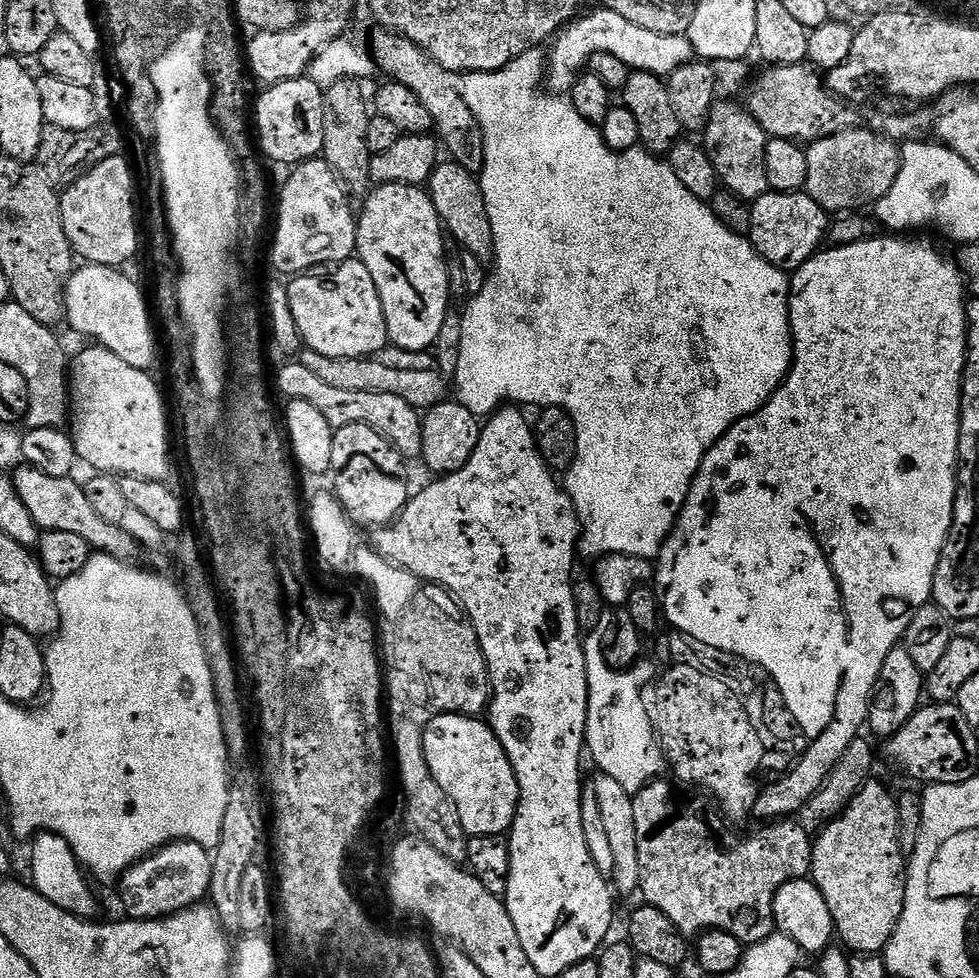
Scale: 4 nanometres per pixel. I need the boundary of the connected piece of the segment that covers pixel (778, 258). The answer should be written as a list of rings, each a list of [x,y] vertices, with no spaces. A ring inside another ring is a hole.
[[[769,190],[766,194],[758,197],[757,200],[751,201],[750,207],[752,213],[750,214],[750,230],[748,231],[747,239],[762,259],[789,274],[795,272],[811,256],[821,251],[822,245],[825,243],[823,240],[826,240],[829,235],[829,213],[825,212],[822,206],[818,206],[818,202],[814,202],[814,198],[810,198],[807,191],[774,192]]]

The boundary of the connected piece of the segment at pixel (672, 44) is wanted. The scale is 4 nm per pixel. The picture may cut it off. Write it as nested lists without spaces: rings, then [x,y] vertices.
[[[600,6],[597,12],[592,12],[589,16],[583,16],[561,28],[551,41],[552,53],[549,51],[546,56],[546,80],[549,85],[553,84],[551,87],[557,93],[571,93],[572,83],[587,69],[588,59],[596,52],[614,54],[614,58],[622,58],[622,62],[626,62],[629,70],[649,72],[661,78],[678,70],[678,66],[693,63],[694,53],[686,35],[654,34],[654,30],[638,26],[631,15],[623,16],[606,6]]]

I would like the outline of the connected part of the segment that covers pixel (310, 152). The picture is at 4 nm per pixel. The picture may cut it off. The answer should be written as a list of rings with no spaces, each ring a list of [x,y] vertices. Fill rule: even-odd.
[[[307,75],[296,80],[283,80],[269,84],[265,92],[254,100],[254,132],[260,135],[260,148],[272,160],[295,166],[306,160],[315,160],[323,153],[322,110],[324,88]]]

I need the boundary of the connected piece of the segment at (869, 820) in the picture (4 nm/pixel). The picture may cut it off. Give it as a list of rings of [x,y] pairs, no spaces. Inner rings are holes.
[[[869,779],[846,811],[815,837],[812,846],[810,879],[830,906],[839,943],[852,954],[883,953],[902,918],[908,866],[898,838],[896,801],[886,785]]]

